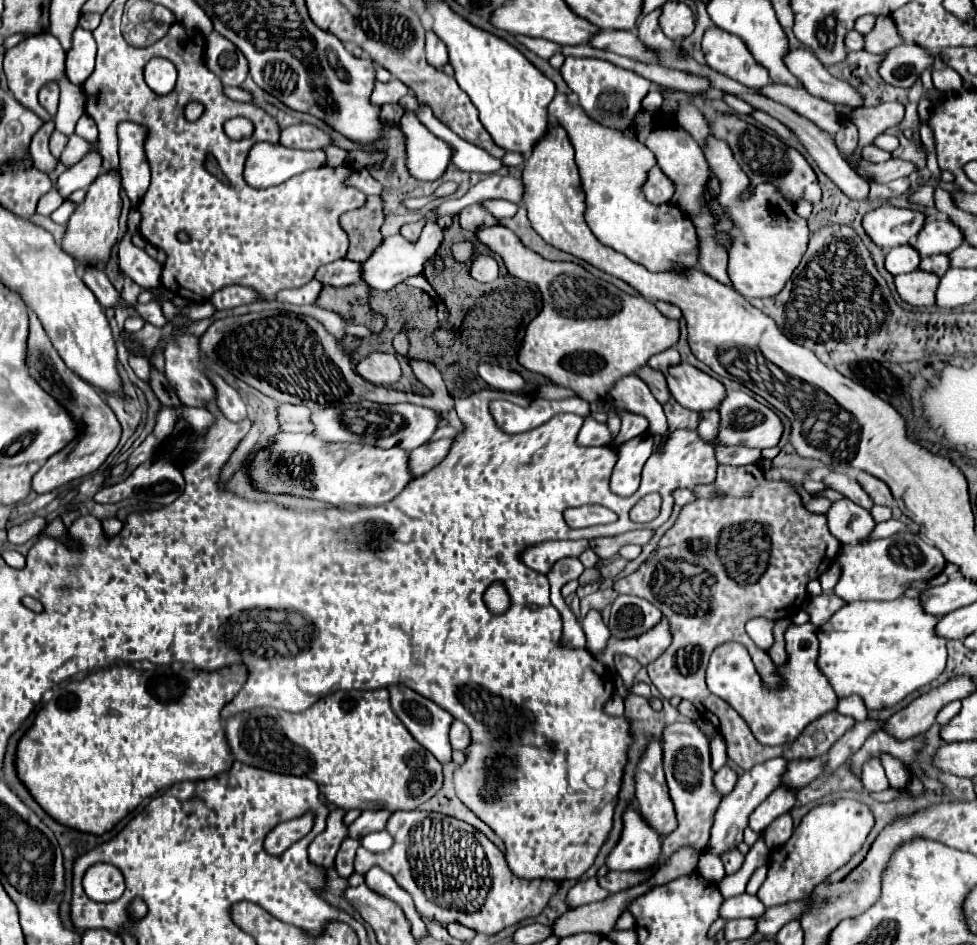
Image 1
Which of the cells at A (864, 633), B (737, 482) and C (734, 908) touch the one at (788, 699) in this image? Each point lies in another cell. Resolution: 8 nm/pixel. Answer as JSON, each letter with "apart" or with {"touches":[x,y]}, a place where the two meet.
{"A":{"touches":[819,667]},"B":{"touches":[763,684]},"C":"apart"}

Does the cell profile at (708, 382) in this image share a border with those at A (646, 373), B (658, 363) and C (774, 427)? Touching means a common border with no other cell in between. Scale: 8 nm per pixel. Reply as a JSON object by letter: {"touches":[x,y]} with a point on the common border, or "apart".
{"A":{"touches":[667,385]},"B":{"touches":[671,367]},"C":{"touches":[723,400]}}

